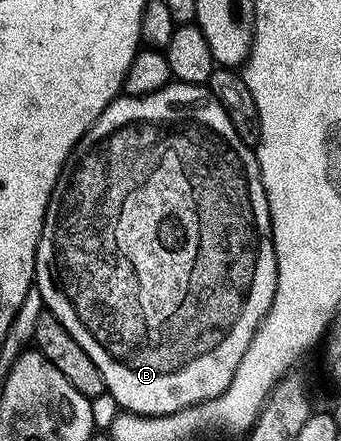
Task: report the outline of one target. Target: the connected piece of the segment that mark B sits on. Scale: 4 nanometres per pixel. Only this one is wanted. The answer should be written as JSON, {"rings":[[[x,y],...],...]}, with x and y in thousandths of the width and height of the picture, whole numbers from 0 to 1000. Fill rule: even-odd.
{"rings":[[[504,181],[443,213],[352,215],[296,252],[290,268],[208,340],[150,435],[103,571],[97,646],[114,658],[135,707],[167,714],[191,751],[202,751],[202,760],[249,787],[261,814],[284,823],[284,841],[296,841],[314,871],[314,891],[352,918],[352,930],[408,937],[419,946],[481,946],[625,907],[674,878],[707,810],[795,703],[812,651],[812,587],[783,435],[760,395],[748,340],[701,313],[660,243],[648,243],[607,193]]]}

